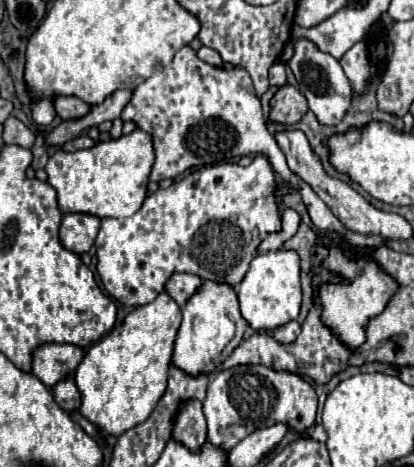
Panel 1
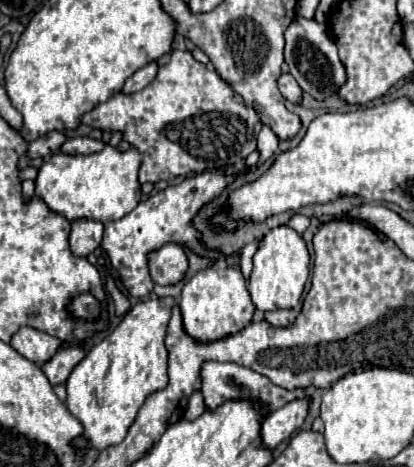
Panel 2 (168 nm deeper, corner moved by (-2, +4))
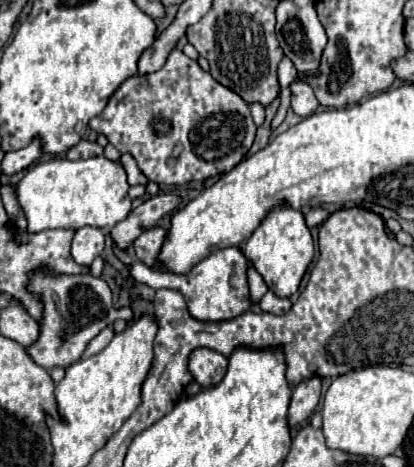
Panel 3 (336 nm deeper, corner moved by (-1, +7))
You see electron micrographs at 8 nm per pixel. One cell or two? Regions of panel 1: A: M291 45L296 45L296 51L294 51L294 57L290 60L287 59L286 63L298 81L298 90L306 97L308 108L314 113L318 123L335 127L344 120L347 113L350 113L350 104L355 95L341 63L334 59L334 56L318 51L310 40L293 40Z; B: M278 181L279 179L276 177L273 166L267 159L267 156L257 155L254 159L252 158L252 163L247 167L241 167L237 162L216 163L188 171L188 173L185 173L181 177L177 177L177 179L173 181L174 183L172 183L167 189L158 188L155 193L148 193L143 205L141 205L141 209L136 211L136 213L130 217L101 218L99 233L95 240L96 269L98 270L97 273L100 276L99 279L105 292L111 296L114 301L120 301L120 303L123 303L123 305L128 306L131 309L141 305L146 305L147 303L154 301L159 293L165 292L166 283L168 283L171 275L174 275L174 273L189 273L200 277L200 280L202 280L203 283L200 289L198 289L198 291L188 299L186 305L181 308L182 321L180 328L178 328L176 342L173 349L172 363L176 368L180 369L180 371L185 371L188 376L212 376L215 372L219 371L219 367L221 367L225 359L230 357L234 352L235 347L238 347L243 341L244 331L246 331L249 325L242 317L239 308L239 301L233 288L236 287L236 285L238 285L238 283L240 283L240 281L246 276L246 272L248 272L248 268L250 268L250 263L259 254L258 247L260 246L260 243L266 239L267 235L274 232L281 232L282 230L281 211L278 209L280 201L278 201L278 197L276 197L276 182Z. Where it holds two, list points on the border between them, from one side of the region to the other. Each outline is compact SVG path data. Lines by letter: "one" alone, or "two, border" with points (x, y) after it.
A: one
B: two, border (202, 281), (213, 280), (223, 282), (232, 288)

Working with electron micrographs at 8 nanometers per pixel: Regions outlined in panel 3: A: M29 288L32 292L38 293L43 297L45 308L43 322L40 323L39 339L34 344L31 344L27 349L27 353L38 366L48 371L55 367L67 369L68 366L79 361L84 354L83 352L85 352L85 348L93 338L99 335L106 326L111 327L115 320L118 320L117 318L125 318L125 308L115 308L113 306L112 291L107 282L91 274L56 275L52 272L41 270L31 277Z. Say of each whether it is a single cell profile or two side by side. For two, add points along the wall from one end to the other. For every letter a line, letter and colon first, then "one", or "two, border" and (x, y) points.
A: one

